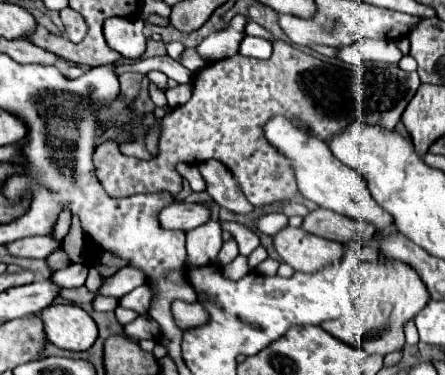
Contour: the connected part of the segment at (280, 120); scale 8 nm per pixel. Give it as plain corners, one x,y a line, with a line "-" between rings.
284,116
272,118
266,124
264,134
266,134
266,138
272,146
276,146
284,156
288,156
292,160
294,170
296,170
298,188
308,200
312,200
320,208
328,208
336,214
350,216
350,218
356,218
356,220
366,220
366,222
374,224
378,230
392,226
392,216
372,200
366,178
360,176
354,168
342,164
332,154
332,150
328,148
326,142
322,142
314,136
308,138
308,132
304,132
302,128
292,126

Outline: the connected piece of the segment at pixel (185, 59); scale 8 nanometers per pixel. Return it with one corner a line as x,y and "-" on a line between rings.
186,48
186,52
184,52
184,56
182,56
180,62
182,62
190,72
198,72
198,68
206,64
206,62
196,54
194,48

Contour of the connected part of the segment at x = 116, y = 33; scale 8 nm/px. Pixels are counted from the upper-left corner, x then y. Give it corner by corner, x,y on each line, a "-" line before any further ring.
108,18
104,22
104,36
108,46
124,58
140,58
146,52
148,38
144,36
142,18

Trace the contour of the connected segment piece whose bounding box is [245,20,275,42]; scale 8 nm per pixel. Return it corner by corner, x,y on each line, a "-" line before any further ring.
248,20
245,26
245,32
247,35
258,36
269,40
270,42
273,42
275,40
274,36
270,32
252,20

